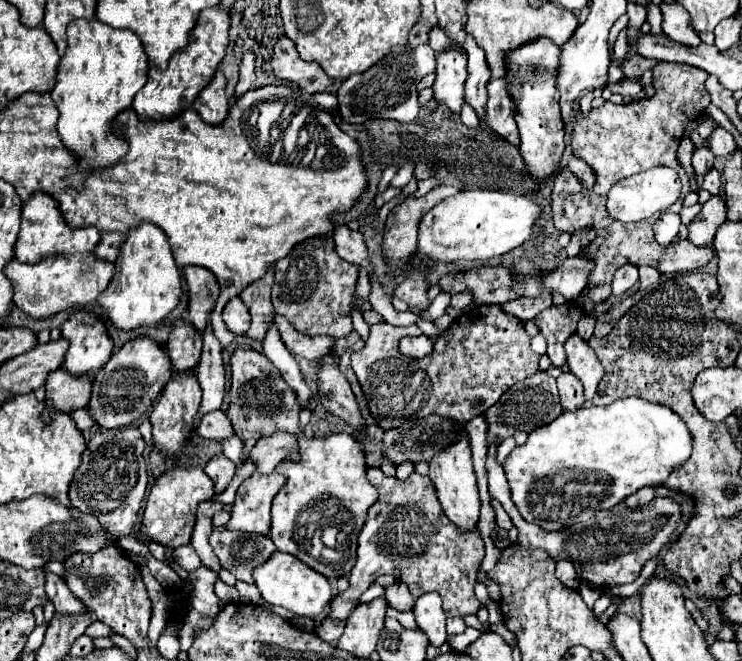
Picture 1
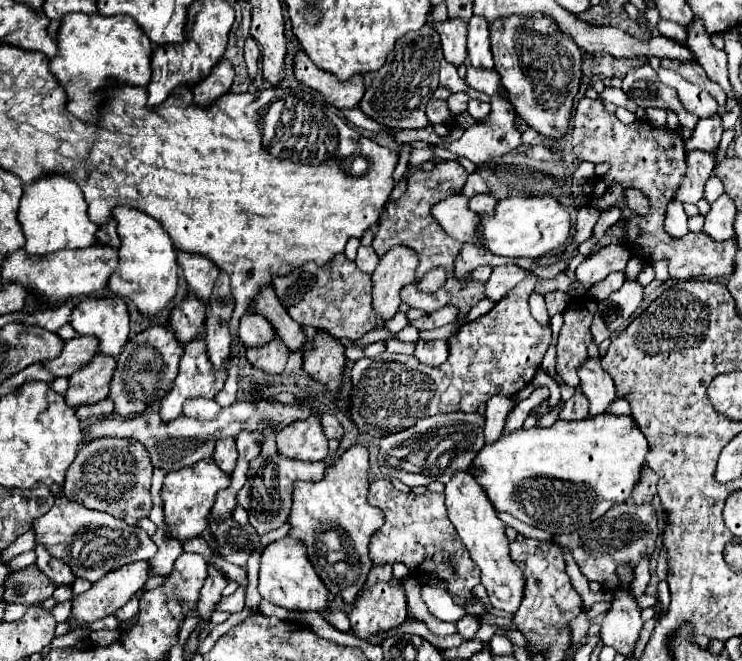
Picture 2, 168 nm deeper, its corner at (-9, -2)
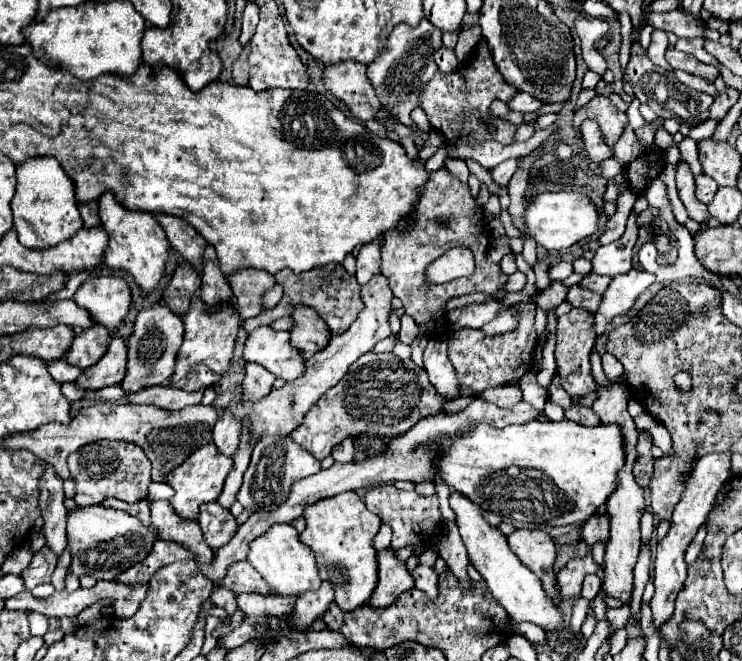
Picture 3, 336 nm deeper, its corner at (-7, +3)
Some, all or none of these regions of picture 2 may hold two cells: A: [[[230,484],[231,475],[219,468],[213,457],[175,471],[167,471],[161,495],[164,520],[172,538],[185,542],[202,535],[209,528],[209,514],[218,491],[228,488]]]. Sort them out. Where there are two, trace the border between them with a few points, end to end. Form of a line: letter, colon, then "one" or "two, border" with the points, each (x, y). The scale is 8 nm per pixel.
A: one

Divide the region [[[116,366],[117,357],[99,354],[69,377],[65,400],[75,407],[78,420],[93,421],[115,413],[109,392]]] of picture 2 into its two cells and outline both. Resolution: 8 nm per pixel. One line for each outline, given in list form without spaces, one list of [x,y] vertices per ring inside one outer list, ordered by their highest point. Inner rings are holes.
[[[97,355],[87,366],[78,369],[69,377],[69,387],[65,394],[66,402],[72,406],[95,404],[109,397],[110,385],[117,357]]]
[[[107,397],[95,404],[83,404],[75,407],[75,414],[78,420],[95,420],[115,413],[114,401]]]

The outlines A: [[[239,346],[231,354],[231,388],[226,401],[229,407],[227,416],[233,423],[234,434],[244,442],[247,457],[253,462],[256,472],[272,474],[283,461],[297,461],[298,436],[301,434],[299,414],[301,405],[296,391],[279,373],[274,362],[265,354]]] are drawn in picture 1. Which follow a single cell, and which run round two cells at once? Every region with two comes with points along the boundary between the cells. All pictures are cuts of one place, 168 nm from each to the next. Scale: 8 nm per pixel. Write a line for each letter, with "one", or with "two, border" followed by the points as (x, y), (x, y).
A: two, border (297, 437), (293, 433), (277, 430), (261, 437), (247, 453)

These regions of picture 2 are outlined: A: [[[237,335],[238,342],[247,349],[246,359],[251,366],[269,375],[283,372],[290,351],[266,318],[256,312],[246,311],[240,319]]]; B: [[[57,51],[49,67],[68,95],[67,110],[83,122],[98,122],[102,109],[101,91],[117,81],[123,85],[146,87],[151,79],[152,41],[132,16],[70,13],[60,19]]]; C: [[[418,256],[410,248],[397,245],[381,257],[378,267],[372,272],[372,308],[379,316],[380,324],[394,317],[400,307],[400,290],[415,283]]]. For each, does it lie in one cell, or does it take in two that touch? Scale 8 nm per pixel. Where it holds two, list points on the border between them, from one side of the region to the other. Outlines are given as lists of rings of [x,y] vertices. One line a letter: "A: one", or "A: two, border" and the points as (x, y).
A: two, border (277, 339), (270, 340), (260, 347), (249, 347), (247, 349)
B: one
C: one

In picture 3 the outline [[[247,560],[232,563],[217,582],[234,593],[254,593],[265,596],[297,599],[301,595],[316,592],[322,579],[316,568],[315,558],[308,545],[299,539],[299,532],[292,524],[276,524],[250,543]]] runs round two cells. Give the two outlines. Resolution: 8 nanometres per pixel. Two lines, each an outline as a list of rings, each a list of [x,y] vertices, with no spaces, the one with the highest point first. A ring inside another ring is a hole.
[[[276,524],[250,543],[247,561],[256,568],[267,583],[271,596],[297,599],[301,595],[316,592],[321,587],[322,579],[316,568],[315,558],[308,545],[299,539],[299,532],[292,524]]]
[[[247,560],[229,565],[217,585],[222,585],[237,594],[256,592],[259,595],[270,595],[269,586],[264,582],[262,575]]]

